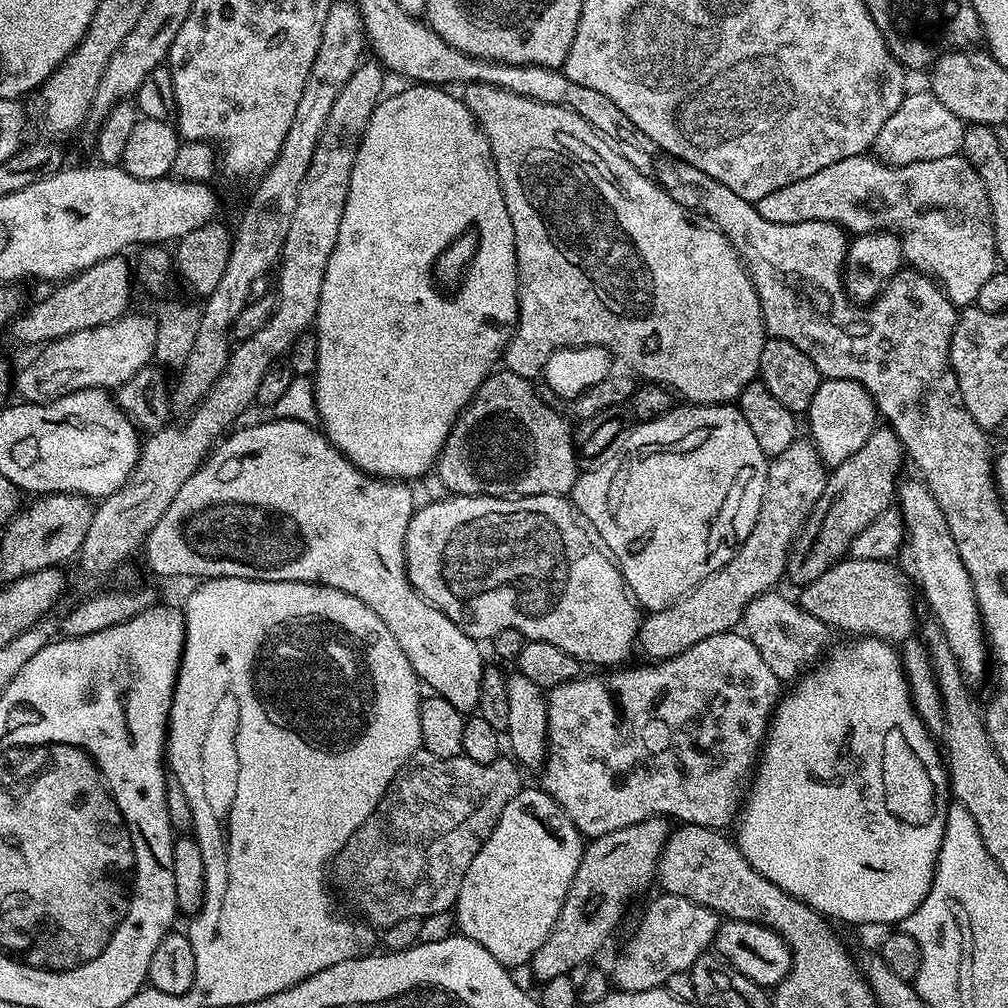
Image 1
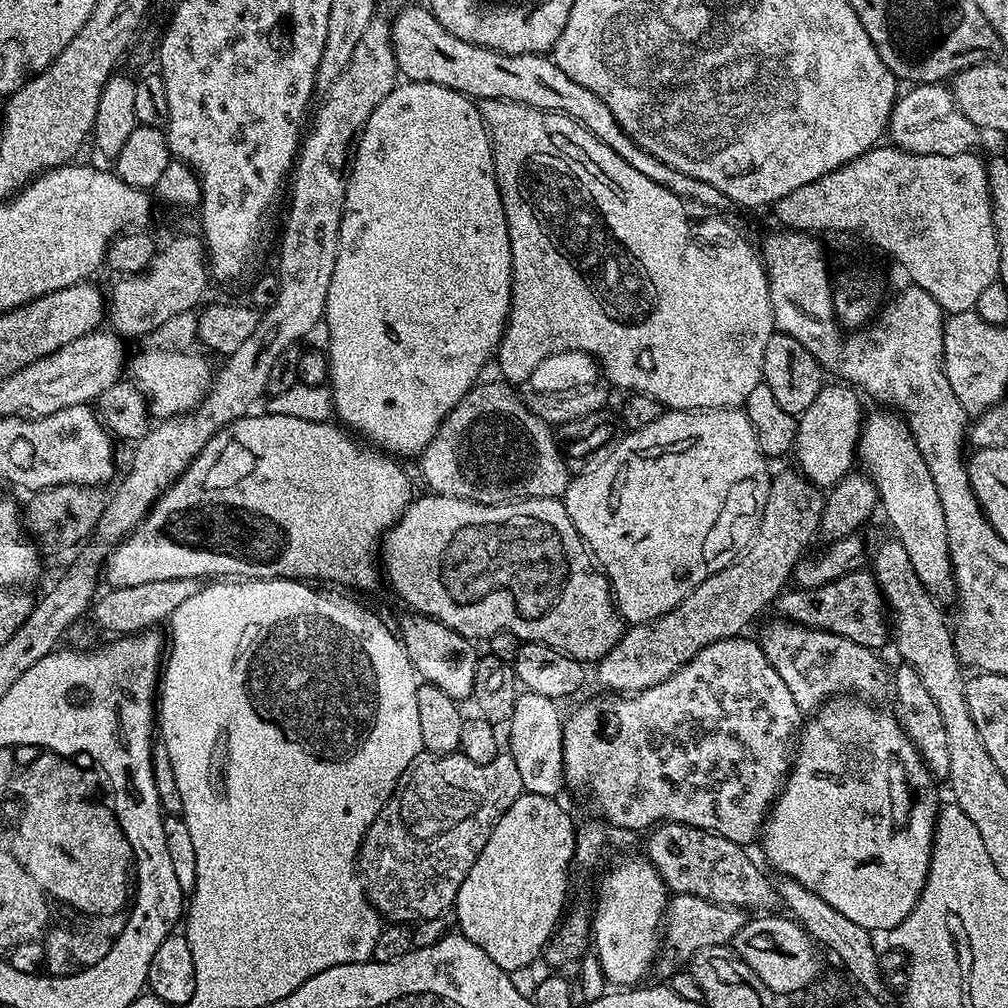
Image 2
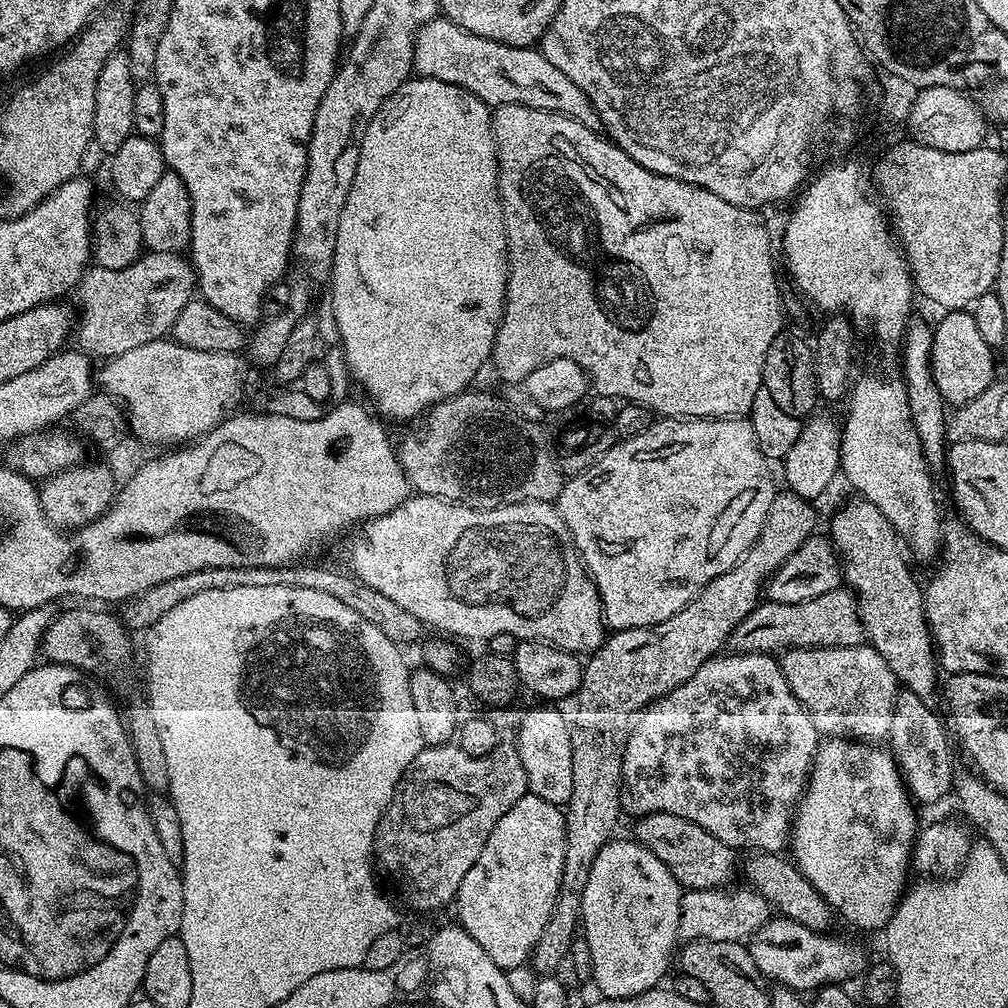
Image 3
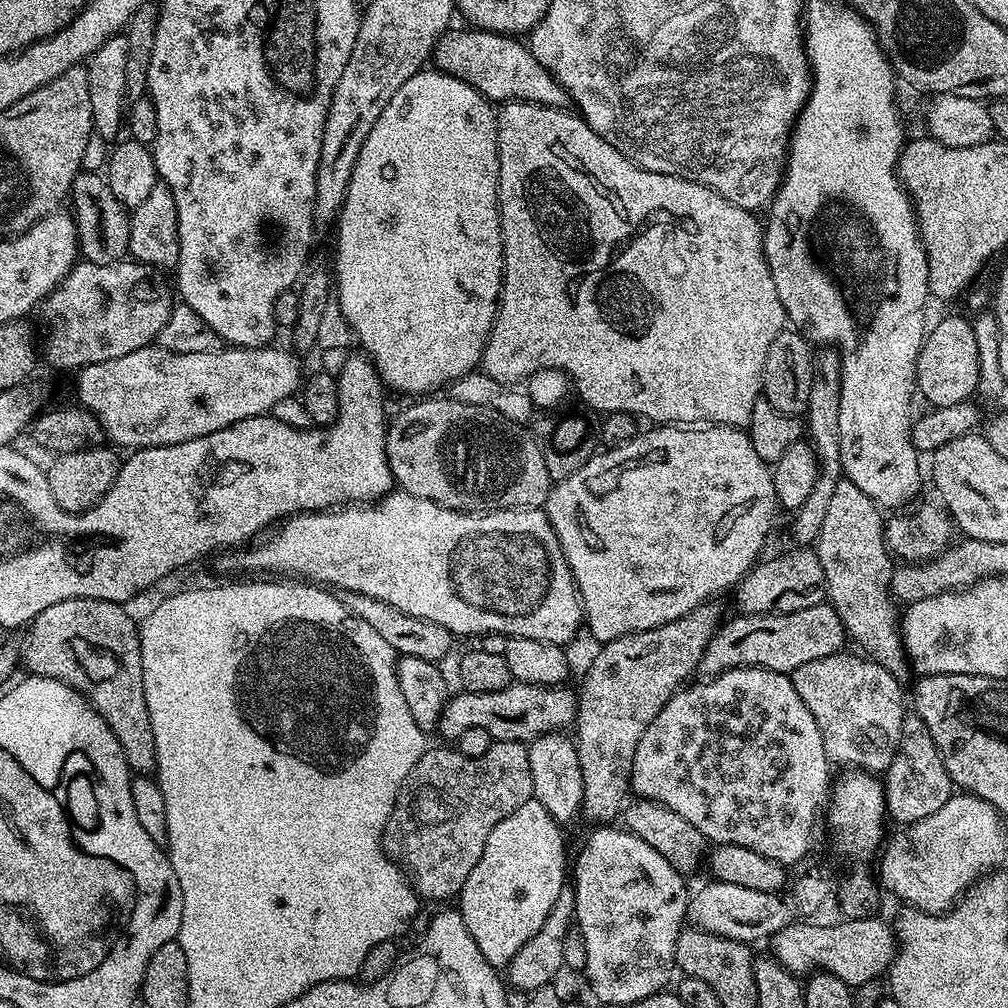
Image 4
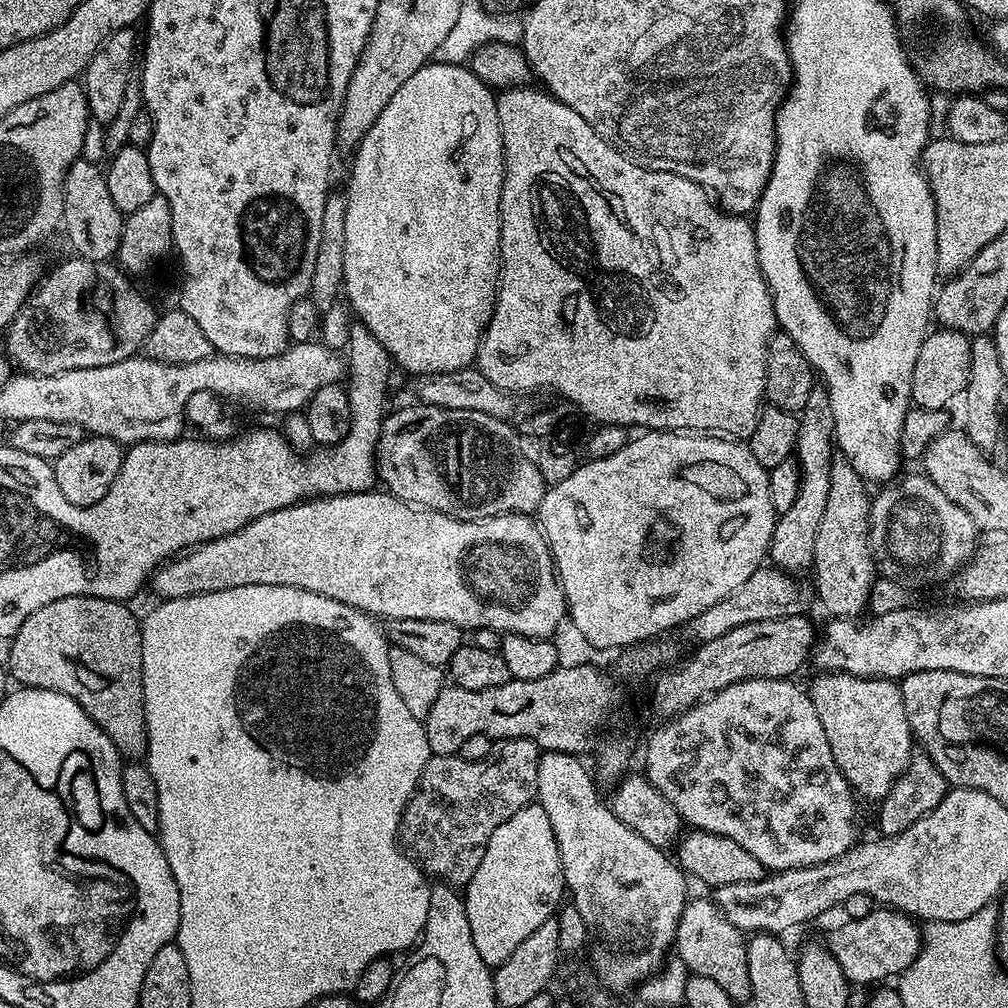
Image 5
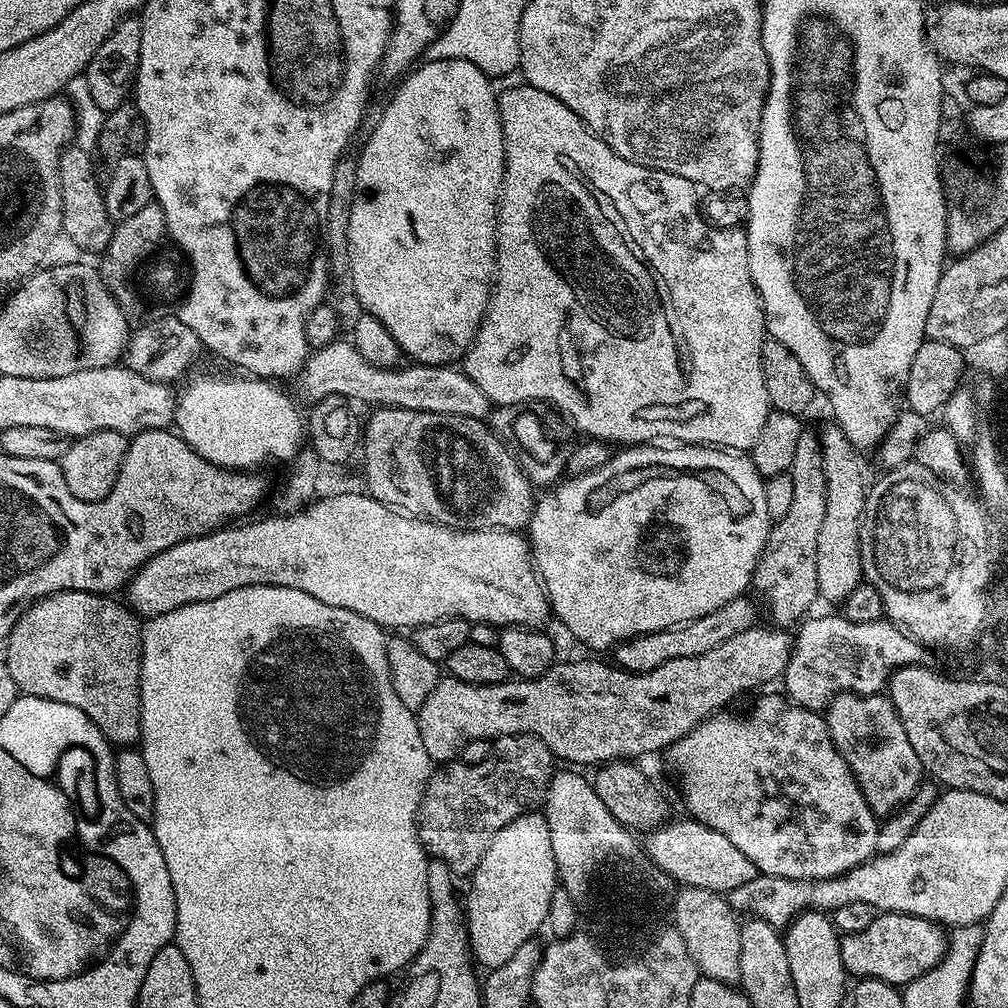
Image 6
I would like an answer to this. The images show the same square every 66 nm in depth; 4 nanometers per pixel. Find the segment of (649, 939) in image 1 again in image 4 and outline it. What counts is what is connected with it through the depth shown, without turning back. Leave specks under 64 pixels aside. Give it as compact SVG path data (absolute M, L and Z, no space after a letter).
M718 879L711 883L702 885L697 892L695 890L689 895L687 923L691 927L751 945L752 940L767 941L775 932L793 923L792 908L780 892L749 890L746 886L734 886L734 882Z

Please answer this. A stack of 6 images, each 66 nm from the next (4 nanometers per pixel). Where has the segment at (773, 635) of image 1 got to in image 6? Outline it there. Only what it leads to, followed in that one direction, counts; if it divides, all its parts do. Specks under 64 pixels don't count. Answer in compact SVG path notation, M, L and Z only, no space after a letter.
M841 692L829 700L826 719L830 738L856 776L872 813L878 818L891 816L922 783L918 754L914 754L914 746L906 738L906 729L892 701L884 694L857 696L855 692Z

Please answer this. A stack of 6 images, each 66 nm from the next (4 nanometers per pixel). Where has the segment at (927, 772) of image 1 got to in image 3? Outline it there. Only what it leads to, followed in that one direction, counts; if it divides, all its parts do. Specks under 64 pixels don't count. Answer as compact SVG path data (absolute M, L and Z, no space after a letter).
M828 738L816 749L816 758L812 762L812 771L808 777L808 787L804 790L804 795L800 798L800 803L796 806L796 815L792 817L792 827L790 829L790 856L796 867L800 869L808 881L818 890L818 894L832 909L837 917L849 920L856 928L876 928L883 929L892 911L900 903L901 896L906 891L909 883L908 872L912 863L912 845L916 843L918 835L918 823L916 824L916 812L914 801L904 786L904 778L900 775L900 767L896 765L896 758L891 751L867 752L865 745L860 742L852 743L843 738Z

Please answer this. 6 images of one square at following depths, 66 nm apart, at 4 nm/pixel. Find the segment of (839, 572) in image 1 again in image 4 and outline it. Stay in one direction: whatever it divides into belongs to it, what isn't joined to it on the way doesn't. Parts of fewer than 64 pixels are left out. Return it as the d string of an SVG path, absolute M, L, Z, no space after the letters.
M827 602L806 606L806 610L757 612L755 616L736 614L733 617L729 624L728 621L721 623L706 646L699 671L709 677L719 676L731 668L769 668L791 674L806 662L837 655L846 641L844 623Z

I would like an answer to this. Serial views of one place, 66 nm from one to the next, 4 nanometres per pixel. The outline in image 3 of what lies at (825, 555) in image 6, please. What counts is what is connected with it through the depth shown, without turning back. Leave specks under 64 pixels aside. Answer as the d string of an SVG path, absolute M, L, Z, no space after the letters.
M852 499L856 500L842 505L840 512L833 514L830 541L840 558L843 583L858 601L863 635L882 654L886 666L890 666L903 687L932 698L938 692L938 652L924 613L924 588L912 577L905 545L886 514L869 500Z

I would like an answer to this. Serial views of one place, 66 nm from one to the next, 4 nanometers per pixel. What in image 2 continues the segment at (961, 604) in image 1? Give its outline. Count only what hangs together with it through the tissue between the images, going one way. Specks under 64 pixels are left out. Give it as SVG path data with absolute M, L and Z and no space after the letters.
M880 410L884 412L867 413L860 429L860 442L858 445L859 459L864 459L867 475L871 476L876 486L879 507L884 508L884 516L892 523L895 539L899 540L902 550L910 554L910 562L914 566L914 574L926 586L930 593L940 594L943 588L951 589L952 563L946 542L946 518L942 514L942 502L938 502L938 486L934 486L934 478L930 478L930 470L926 470L926 462L922 462L922 454L910 434L908 424L895 411Z

